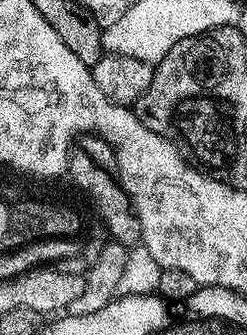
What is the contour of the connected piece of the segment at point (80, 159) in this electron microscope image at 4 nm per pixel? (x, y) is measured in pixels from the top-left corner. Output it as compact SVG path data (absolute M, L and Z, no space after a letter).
M94 134L82 137L82 144L83 148L76 147L72 151L69 176L75 179L75 184L81 191L88 192L95 199L95 204L99 207L100 214L103 215L103 224L107 227L108 234L111 235L108 237L117 244L138 245L142 241L140 223L135 209L131 207L131 199L127 197L127 192L120 184L118 175L113 171L114 150L107 145L107 141L100 140Z

